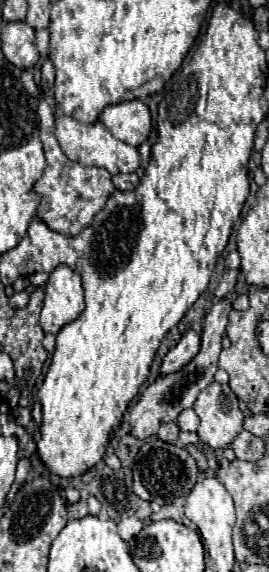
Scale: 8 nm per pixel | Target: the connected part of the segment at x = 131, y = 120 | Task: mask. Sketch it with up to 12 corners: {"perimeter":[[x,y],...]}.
{"perimeter":[[142,100],[104,108],[100,122],[112,136],[140,146],[152,132]]}

